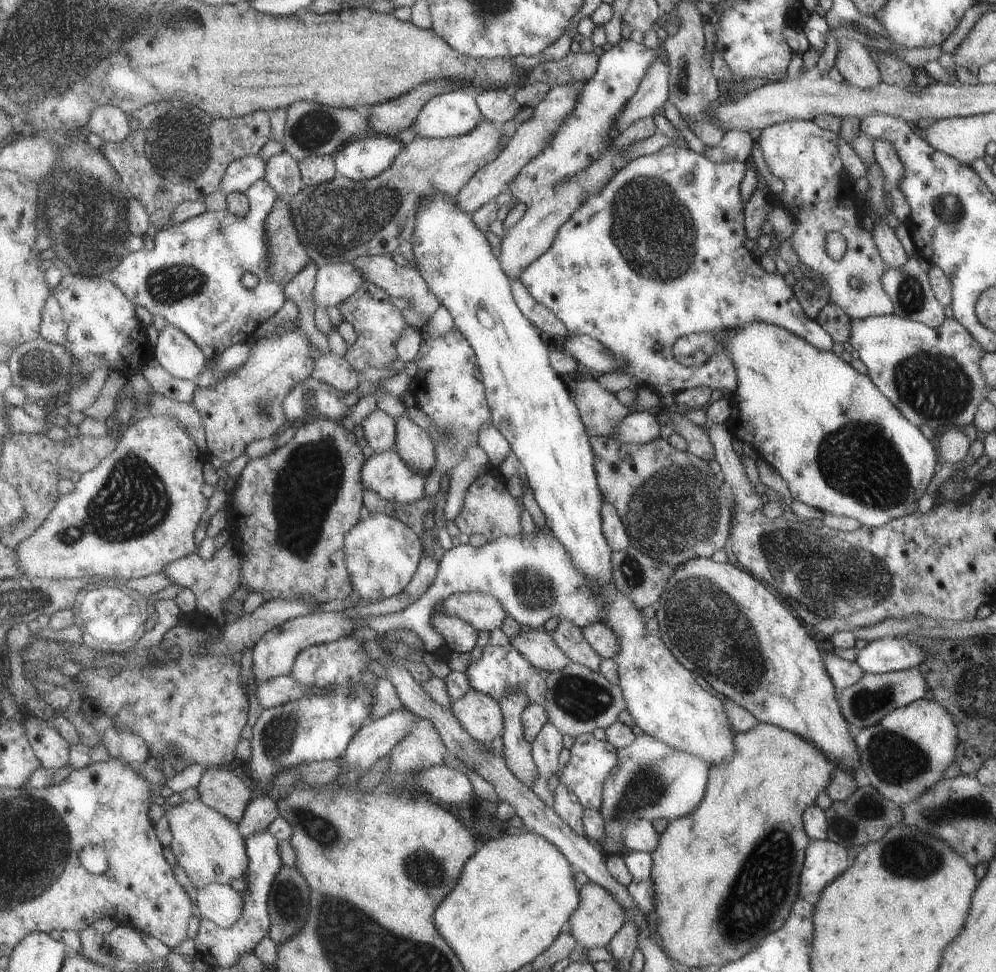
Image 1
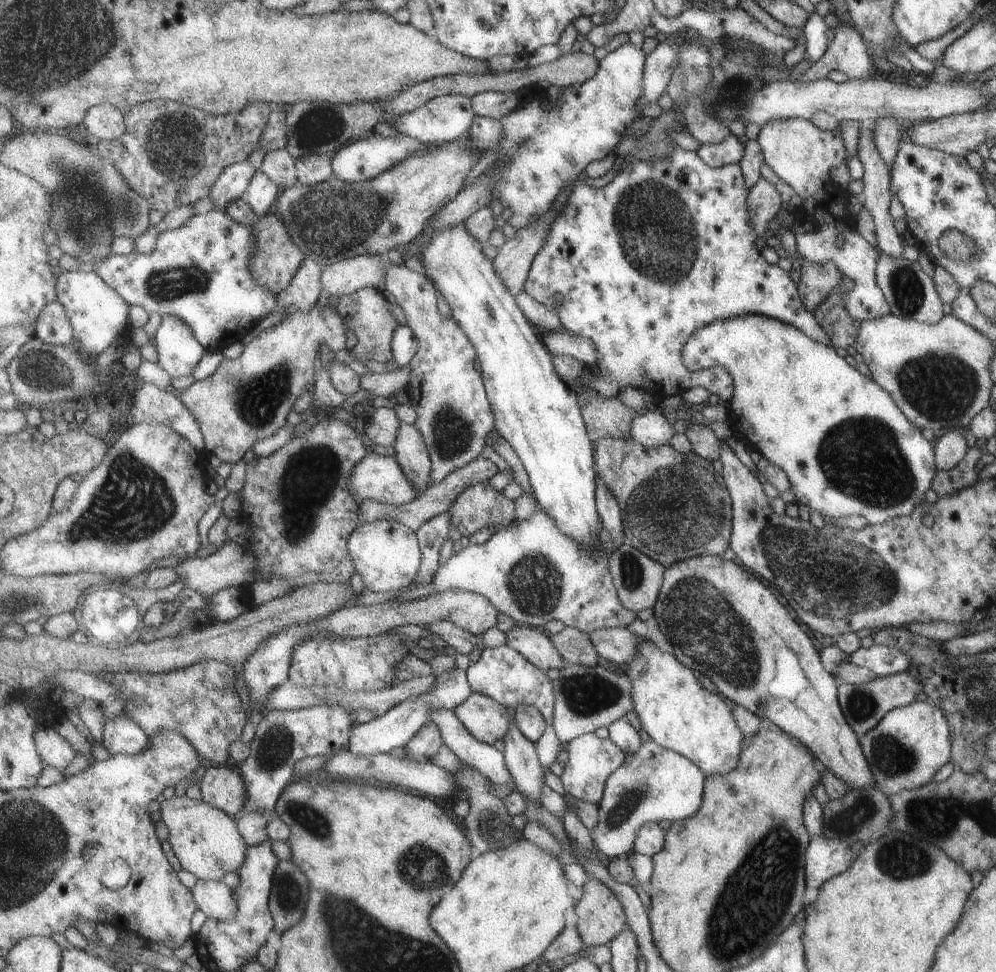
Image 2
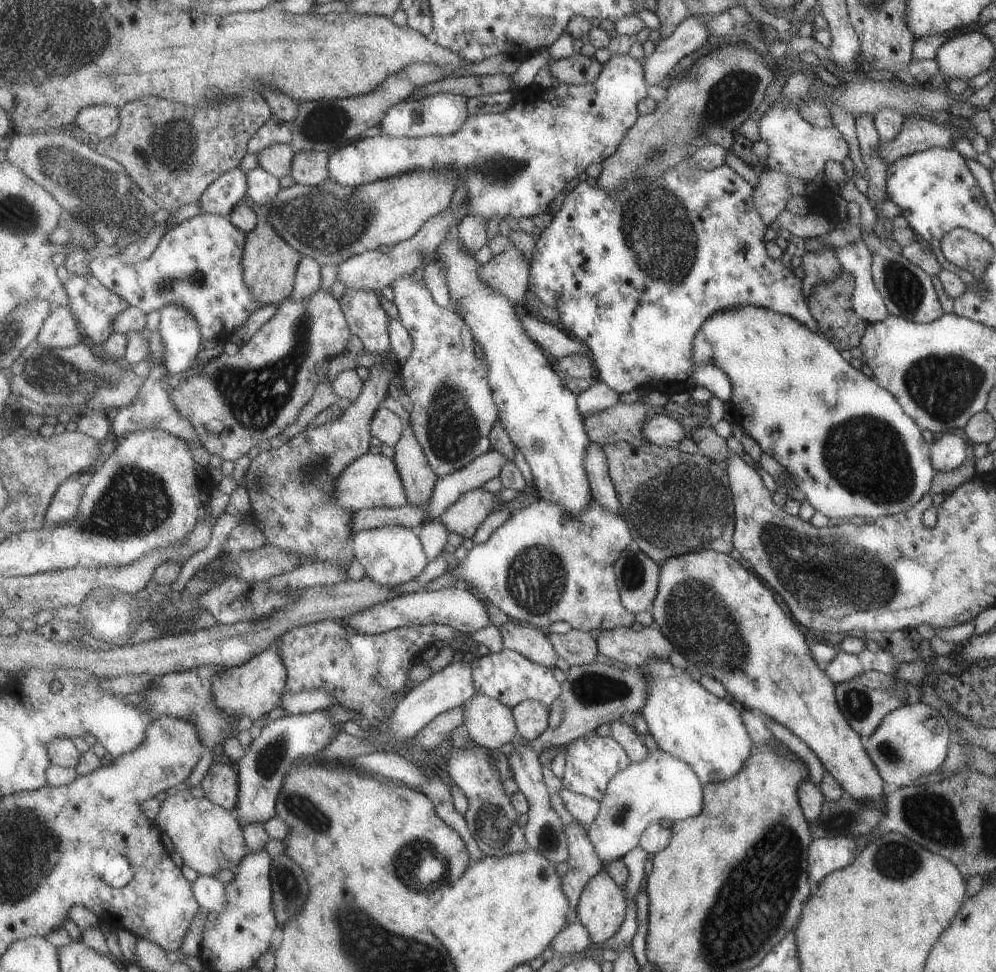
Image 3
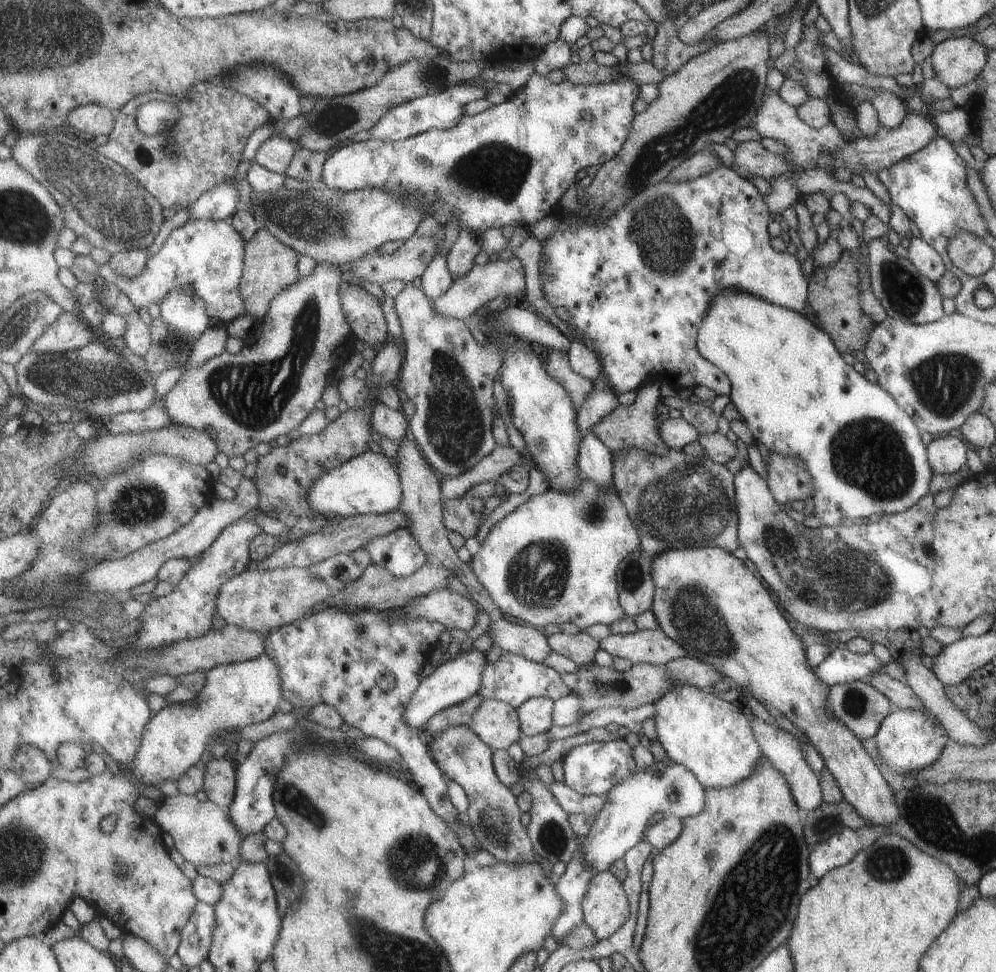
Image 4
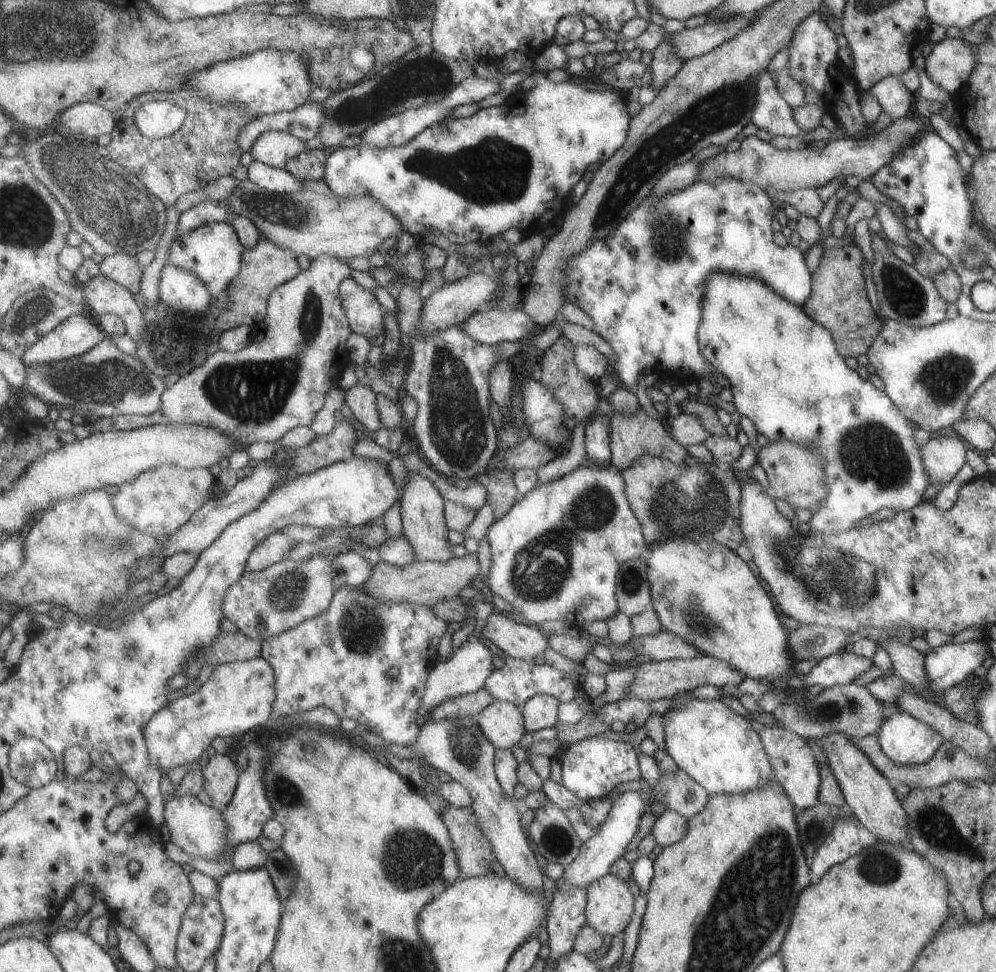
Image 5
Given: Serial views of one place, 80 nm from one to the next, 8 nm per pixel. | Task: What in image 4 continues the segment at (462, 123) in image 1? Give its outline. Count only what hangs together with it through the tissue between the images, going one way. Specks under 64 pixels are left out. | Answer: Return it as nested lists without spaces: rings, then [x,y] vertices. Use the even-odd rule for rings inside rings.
[[[461,83],[436,95],[419,97],[414,101],[392,108],[369,133],[371,134],[371,138],[382,141],[404,141],[431,129],[451,128],[465,116],[465,106],[471,100],[486,98],[489,91],[485,85]]]

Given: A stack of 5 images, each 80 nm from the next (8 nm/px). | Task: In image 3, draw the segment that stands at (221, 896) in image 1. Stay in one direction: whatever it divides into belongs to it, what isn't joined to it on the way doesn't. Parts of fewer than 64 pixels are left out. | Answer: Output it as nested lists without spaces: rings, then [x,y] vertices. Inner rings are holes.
[[[199,875],[194,881],[194,893],[200,906],[209,912],[228,909],[230,902],[226,885],[213,875]]]

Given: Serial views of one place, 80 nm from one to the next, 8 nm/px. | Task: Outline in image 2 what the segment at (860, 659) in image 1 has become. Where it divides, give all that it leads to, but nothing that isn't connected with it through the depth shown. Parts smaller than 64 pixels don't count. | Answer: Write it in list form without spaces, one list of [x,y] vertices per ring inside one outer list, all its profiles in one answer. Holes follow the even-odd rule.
[[[873,644],[867,649],[859,647],[844,661],[835,664],[851,664],[866,668],[879,677],[886,677],[910,668],[908,656],[892,646]]]

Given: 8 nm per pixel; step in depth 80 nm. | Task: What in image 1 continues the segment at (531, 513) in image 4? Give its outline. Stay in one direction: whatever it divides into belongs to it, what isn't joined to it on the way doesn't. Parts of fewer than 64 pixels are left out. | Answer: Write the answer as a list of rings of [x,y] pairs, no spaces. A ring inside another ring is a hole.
[[[535,527],[533,536],[517,535],[504,536],[488,541],[482,547],[473,546],[470,542],[459,544],[444,551],[439,560],[439,570],[433,586],[418,599],[405,607],[402,611],[386,615],[363,616],[362,621],[375,632],[383,633],[388,629],[409,629],[409,618],[427,618],[432,620],[433,607],[437,602],[445,600],[453,593],[482,592],[494,596],[501,603],[509,616],[516,620],[523,629],[541,629],[549,618],[565,619],[575,623],[584,629],[595,623],[601,623],[600,619],[605,612],[604,600],[594,593],[585,573],[576,565],[573,555],[561,542],[560,538],[548,527],[542,529]]]

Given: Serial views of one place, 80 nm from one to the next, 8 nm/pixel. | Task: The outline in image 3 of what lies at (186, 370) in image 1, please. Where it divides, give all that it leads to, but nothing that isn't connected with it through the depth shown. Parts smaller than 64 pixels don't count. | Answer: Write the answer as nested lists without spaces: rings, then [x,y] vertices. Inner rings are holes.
[[[178,304],[164,306],[161,310],[159,331],[165,345],[163,364],[168,368],[168,372],[173,375],[193,368],[192,364],[196,361],[200,350],[203,349],[205,341],[194,314]]]

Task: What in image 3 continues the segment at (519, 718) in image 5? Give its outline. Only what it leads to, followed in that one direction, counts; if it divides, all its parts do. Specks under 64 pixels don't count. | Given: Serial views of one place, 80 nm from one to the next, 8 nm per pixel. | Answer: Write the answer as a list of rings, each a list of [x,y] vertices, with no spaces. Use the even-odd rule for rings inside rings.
[[[476,694],[466,702],[464,709],[464,724],[477,745],[496,752],[517,738],[513,709],[495,697]]]

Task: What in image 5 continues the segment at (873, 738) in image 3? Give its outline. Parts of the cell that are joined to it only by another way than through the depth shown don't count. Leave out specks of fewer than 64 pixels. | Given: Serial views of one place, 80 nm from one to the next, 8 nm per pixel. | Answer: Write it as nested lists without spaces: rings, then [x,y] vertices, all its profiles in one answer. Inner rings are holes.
[[[901,710],[885,718],[876,735],[883,755],[898,766],[918,766],[929,761],[943,740],[933,726]]]

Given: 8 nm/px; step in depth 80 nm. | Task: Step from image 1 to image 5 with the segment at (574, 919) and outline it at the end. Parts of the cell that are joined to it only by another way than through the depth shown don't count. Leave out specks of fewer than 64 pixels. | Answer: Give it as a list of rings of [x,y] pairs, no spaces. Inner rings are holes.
[[[611,872],[588,890],[588,925],[602,936],[622,934],[633,913],[634,897],[628,884]]]

